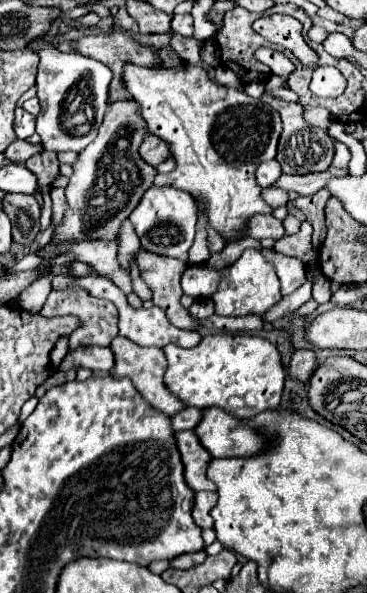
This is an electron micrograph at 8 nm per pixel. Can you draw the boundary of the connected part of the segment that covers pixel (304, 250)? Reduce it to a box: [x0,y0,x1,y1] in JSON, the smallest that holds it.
[273,220,317,262]

